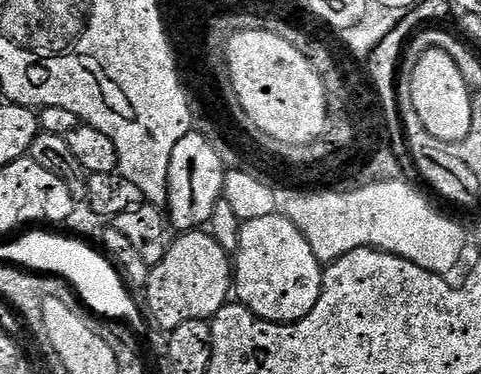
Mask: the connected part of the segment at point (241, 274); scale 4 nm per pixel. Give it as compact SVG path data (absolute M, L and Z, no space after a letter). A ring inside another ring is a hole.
M283 213L242 222L239 249L235 252L235 299L251 309L251 313L272 323L298 323L319 301L322 274L323 264L315 257L307 237Z

